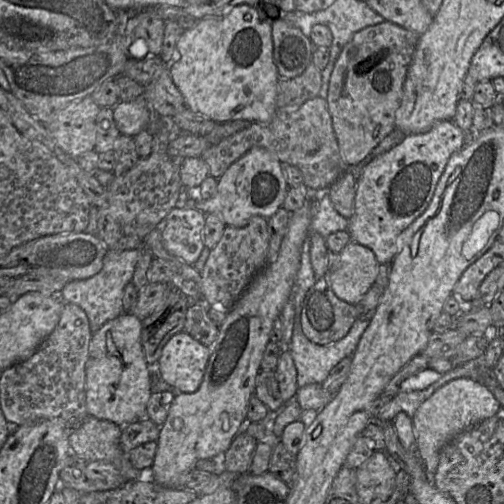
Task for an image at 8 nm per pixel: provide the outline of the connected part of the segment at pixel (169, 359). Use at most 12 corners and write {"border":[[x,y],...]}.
{"border":[[182,331],[156,371],[175,392],[200,387],[208,346]]}

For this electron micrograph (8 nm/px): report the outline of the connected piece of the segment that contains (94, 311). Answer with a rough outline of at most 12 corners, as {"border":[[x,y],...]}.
{"border":[[140,248],[109,249],[99,273],[57,296],[86,313],[94,334],[124,313]]}

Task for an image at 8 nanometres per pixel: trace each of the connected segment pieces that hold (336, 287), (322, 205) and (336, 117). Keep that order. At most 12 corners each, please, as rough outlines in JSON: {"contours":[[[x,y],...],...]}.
{"contours":[[[351,240],[327,273],[334,294],[356,305],[375,284],[379,266]],[[327,192],[317,195],[310,230],[325,239],[347,231],[349,220],[336,211]],[[356,32],[326,101],[346,169],[396,129],[420,35]]]}

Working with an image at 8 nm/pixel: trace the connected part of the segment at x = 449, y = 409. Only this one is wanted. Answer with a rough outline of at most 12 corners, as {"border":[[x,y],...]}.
{"border":[[454,379],[416,410],[416,452],[434,475],[442,448],[494,416],[484,384]]}

